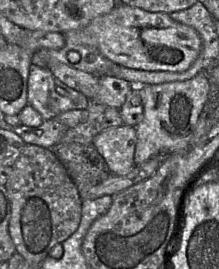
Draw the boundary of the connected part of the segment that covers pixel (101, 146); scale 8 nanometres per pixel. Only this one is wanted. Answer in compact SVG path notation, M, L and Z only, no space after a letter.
M123 124L96 135L92 145L101 154L111 173L123 175L135 166L136 141L135 127Z

